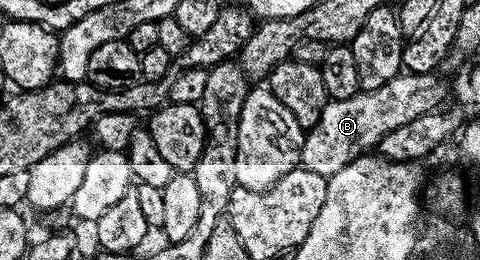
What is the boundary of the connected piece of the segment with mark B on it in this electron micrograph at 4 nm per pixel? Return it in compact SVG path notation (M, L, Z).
M400 71L396 77L389 79L385 87L377 91L364 93L360 91L349 99L328 100L321 111L321 119L312 129L306 130L303 139L302 168L317 171L317 175L329 178L341 167L353 163L361 156L370 154L379 144L379 140L397 127L418 119L426 113L434 113L447 97L447 85L438 81L435 73L409 73Z

